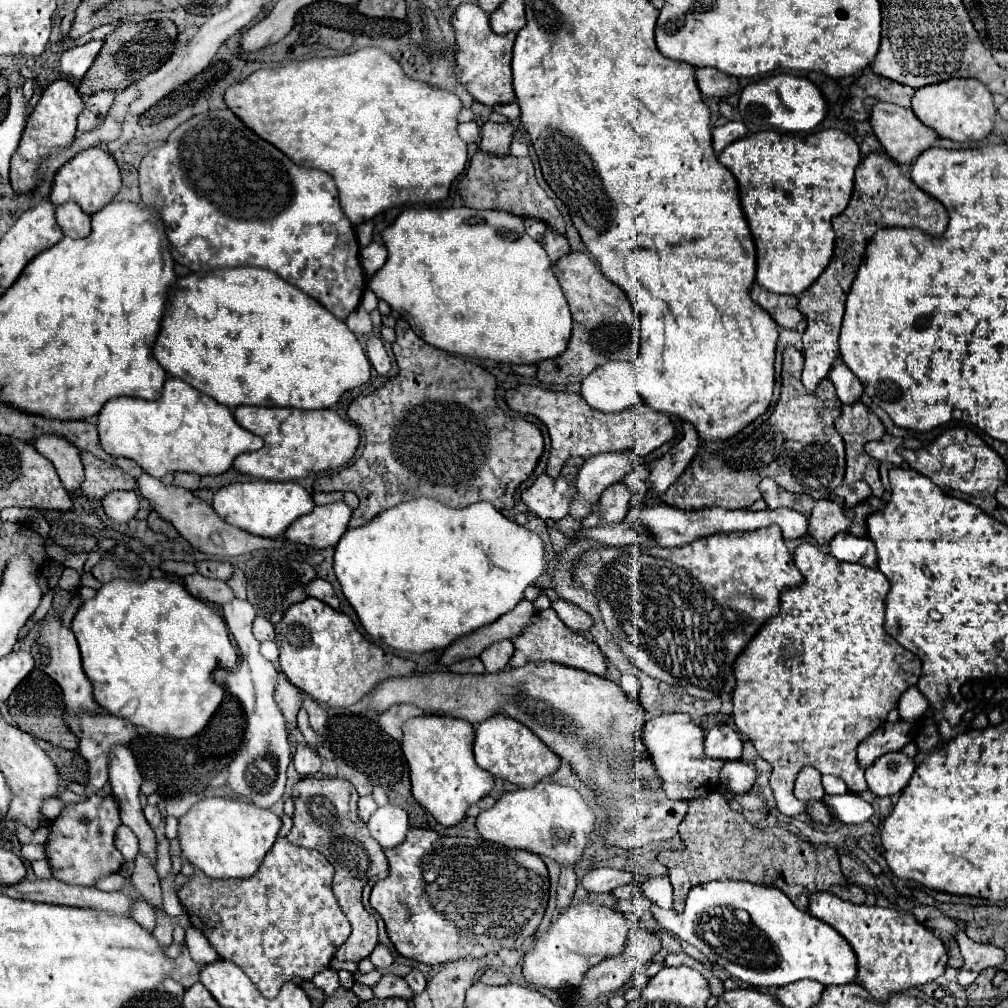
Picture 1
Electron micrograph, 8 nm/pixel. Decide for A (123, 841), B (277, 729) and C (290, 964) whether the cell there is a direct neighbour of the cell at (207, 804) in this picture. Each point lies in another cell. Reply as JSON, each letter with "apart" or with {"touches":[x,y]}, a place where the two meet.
{"A":"apart","B":{"touches":[260,806]},"C":{"touches":[239,878]}}

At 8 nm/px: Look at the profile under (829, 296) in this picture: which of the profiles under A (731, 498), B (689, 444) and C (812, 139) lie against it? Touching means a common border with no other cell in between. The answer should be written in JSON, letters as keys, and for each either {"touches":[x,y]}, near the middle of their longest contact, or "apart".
{"A":{"touches":[804,386]},"B":"apart","C":{"touches":[833,231]}}

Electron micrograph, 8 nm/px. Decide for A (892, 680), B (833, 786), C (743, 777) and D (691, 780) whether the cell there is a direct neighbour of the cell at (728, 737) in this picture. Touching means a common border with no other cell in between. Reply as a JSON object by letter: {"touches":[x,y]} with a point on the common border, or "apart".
{"A":{"touches":[738,731]},"B":"apart","C":{"touches":[732,761]},"D":{"touches":[708,756]}}

